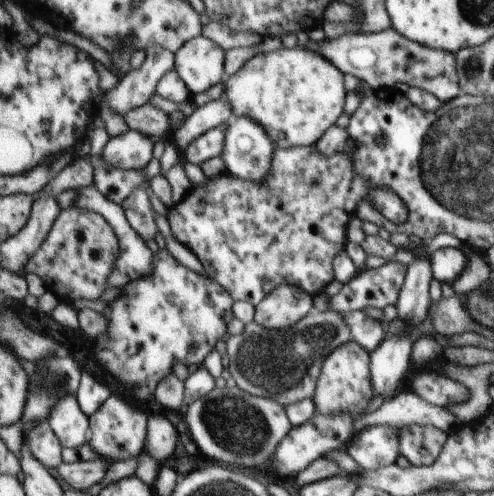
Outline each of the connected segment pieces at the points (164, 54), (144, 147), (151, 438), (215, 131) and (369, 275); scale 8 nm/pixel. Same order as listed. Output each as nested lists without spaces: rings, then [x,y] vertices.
[[[149,44],[145,48],[145,55],[140,69],[128,71],[111,91],[105,92],[103,101],[122,116],[148,103],[160,78],[175,66],[175,53],[163,46]]]
[[[129,129],[120,136],[110,137],[103,148],[103,159],[113,167],[122,170],[142,171],[152,160],[152,148],[156,140]]]
[[[162,415],[151,416],[148,423],[147,447],[144,450],[156,462],[164,462],[174,454],[176,442],[176,428],[166,418],[162,418]]]
[[[221,127],[213,128],[187,145],[182,157],[192,164],[200,166],[206,160],[221,156],[224,146],[225,132]]]
[[[396,261],[370,269],[364,267],[354,278],[343,284],[338,294],[327,302],[328,310],[342,314],[344,311],[362,311],[363,308],[395,306],[405,281],[407,266]]]

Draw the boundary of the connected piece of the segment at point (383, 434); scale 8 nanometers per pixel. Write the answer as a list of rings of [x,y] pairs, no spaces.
[[[374,425],[354,436],[344,448],[366,470],[376,470],[396,464],[401,455],[399,428]]]

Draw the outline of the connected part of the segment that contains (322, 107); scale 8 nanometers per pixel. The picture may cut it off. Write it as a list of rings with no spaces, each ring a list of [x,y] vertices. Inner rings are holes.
[[[301,46],[293,49],[282,47],[254,55],[238,72],[224,80],[223,98],[231,106],[234,117],[248,117],[263,125],[278,148],[312,147],[344,112],[348,92],[343,80],[343,72],[322,55]]]

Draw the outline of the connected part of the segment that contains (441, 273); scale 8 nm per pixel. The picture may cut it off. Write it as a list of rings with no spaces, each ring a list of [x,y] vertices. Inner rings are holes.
[[[444,247],[431,254],[433,278],[452,283],[465,270],[466,255],[456,247]]]

